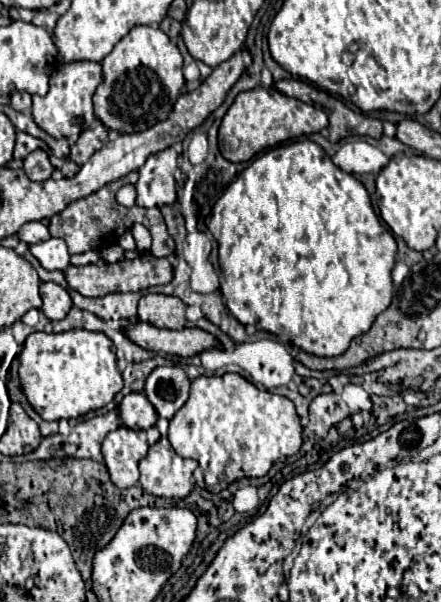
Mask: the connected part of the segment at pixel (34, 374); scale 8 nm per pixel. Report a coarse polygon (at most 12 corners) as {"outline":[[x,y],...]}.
{"outline":[[84,329],[32,333],[20,383],[44,421],[122,389],[116,347]]}

